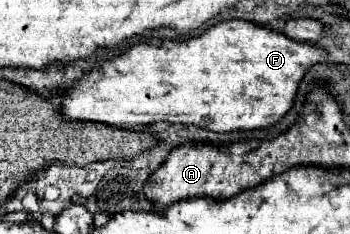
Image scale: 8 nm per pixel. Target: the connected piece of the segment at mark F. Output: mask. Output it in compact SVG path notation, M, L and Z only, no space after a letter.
M221 21L199 37L185 41L135 43L119 57L99 63L79 85L71 87L63 99L63 117L107 123L113 127L145 129L151 123L187 123L217 133L267 129L279 123L293 107L295 95L305 73L315 65L327 63L327 51L295 41L279 31L267 29L253 21Z

